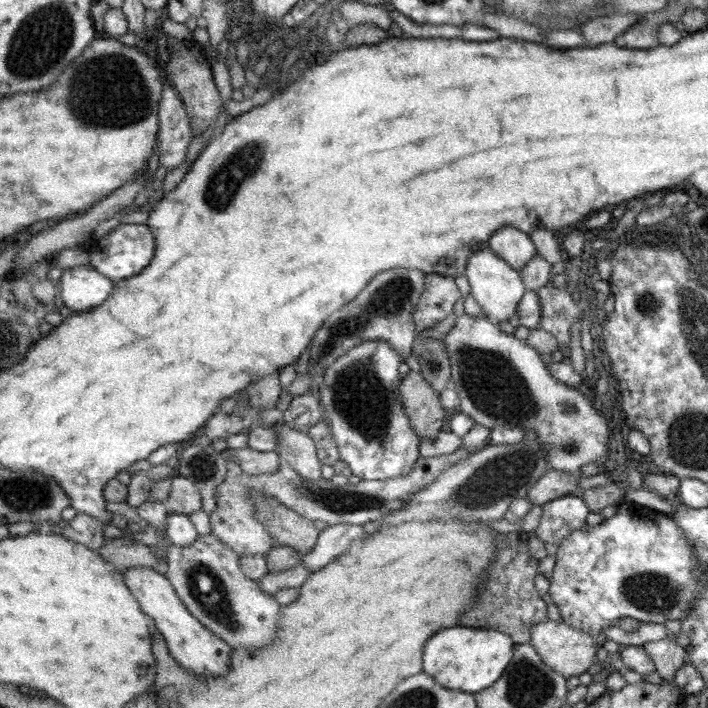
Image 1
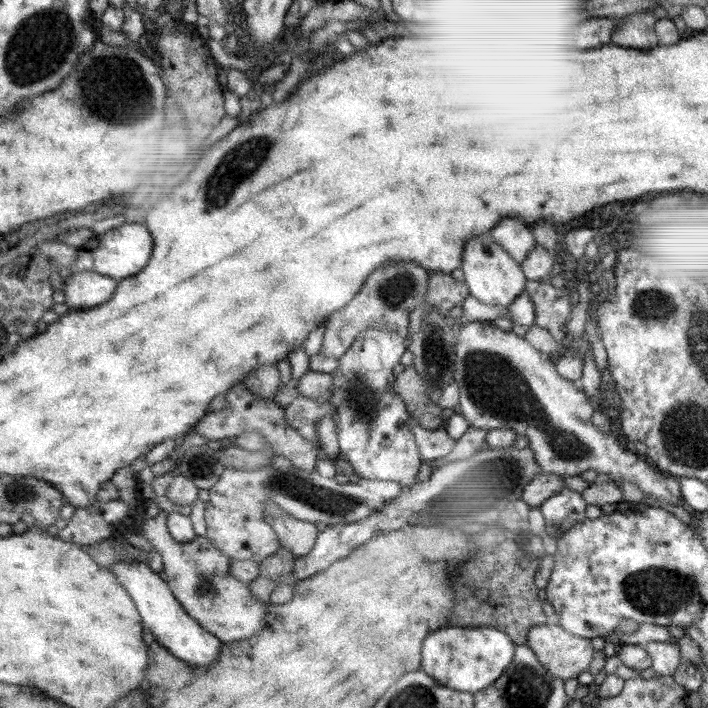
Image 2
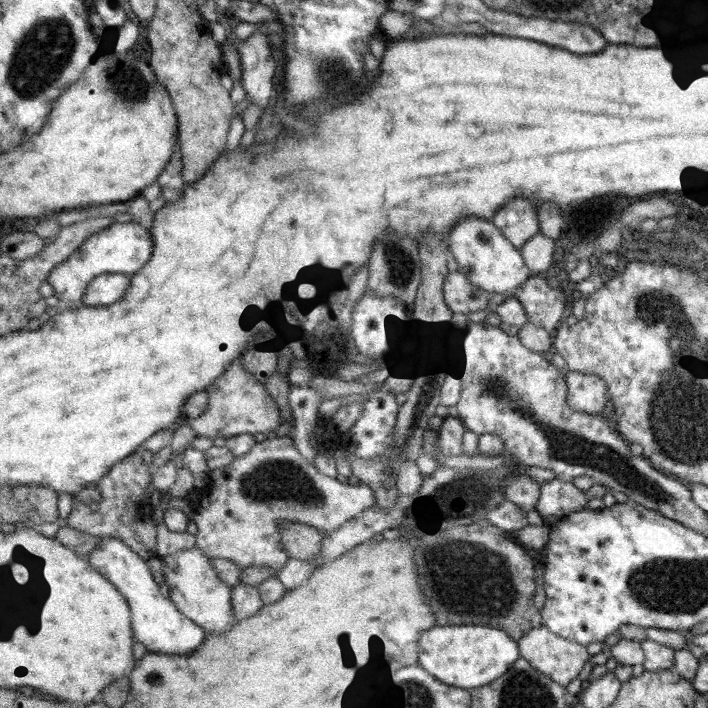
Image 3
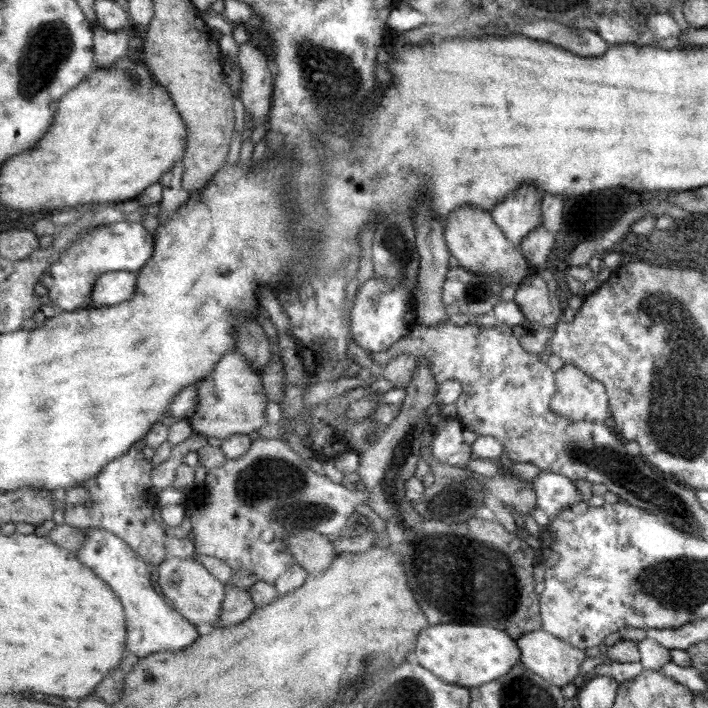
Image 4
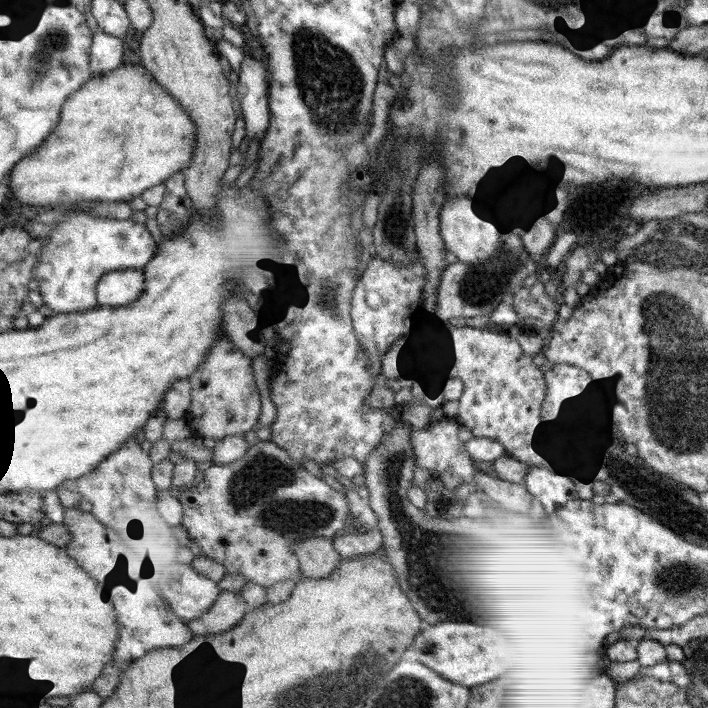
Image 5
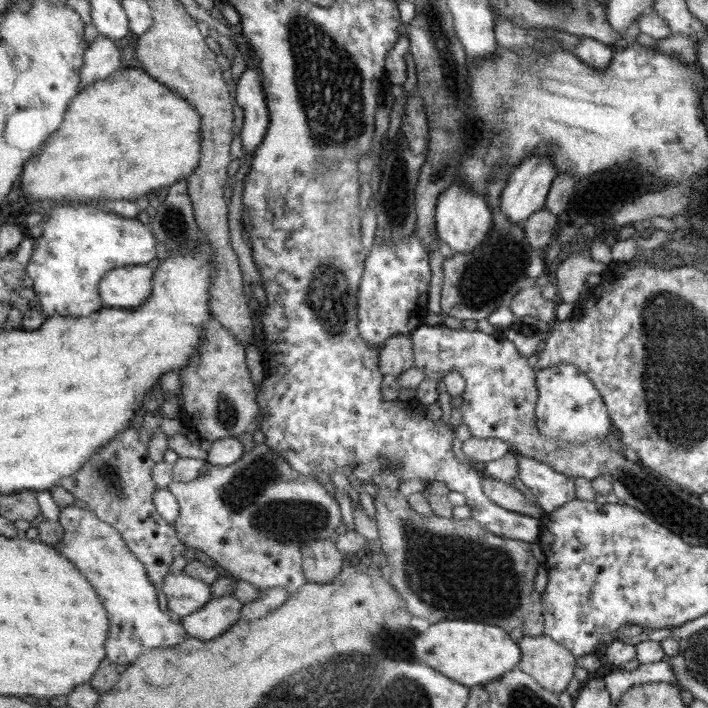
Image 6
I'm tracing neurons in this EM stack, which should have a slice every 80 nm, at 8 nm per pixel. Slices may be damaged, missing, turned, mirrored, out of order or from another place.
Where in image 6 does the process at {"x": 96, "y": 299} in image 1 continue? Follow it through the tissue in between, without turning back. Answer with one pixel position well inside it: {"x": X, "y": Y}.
{"x": 131, "y": 287}

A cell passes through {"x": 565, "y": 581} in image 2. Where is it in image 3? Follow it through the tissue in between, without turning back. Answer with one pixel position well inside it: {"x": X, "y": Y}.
{"x": 626, "y": 565}

